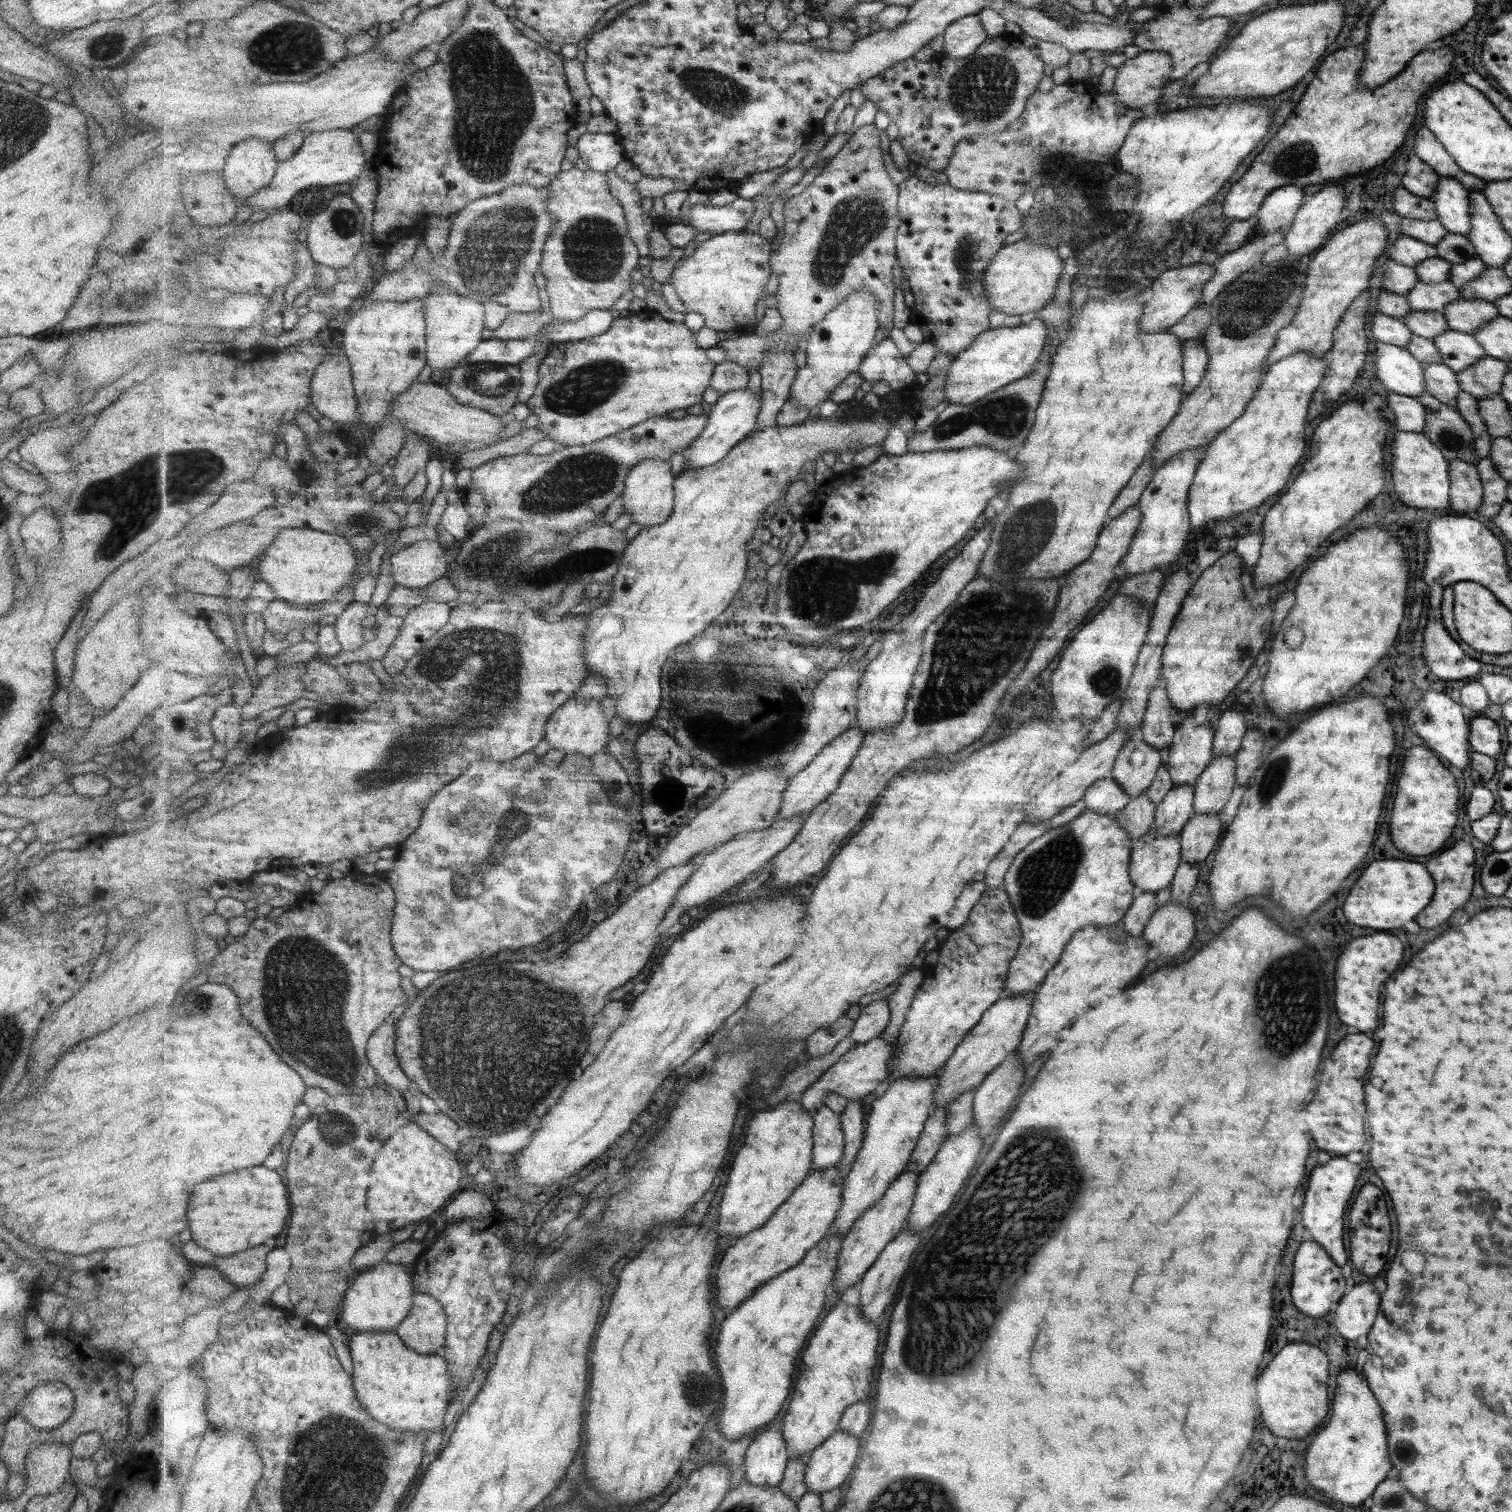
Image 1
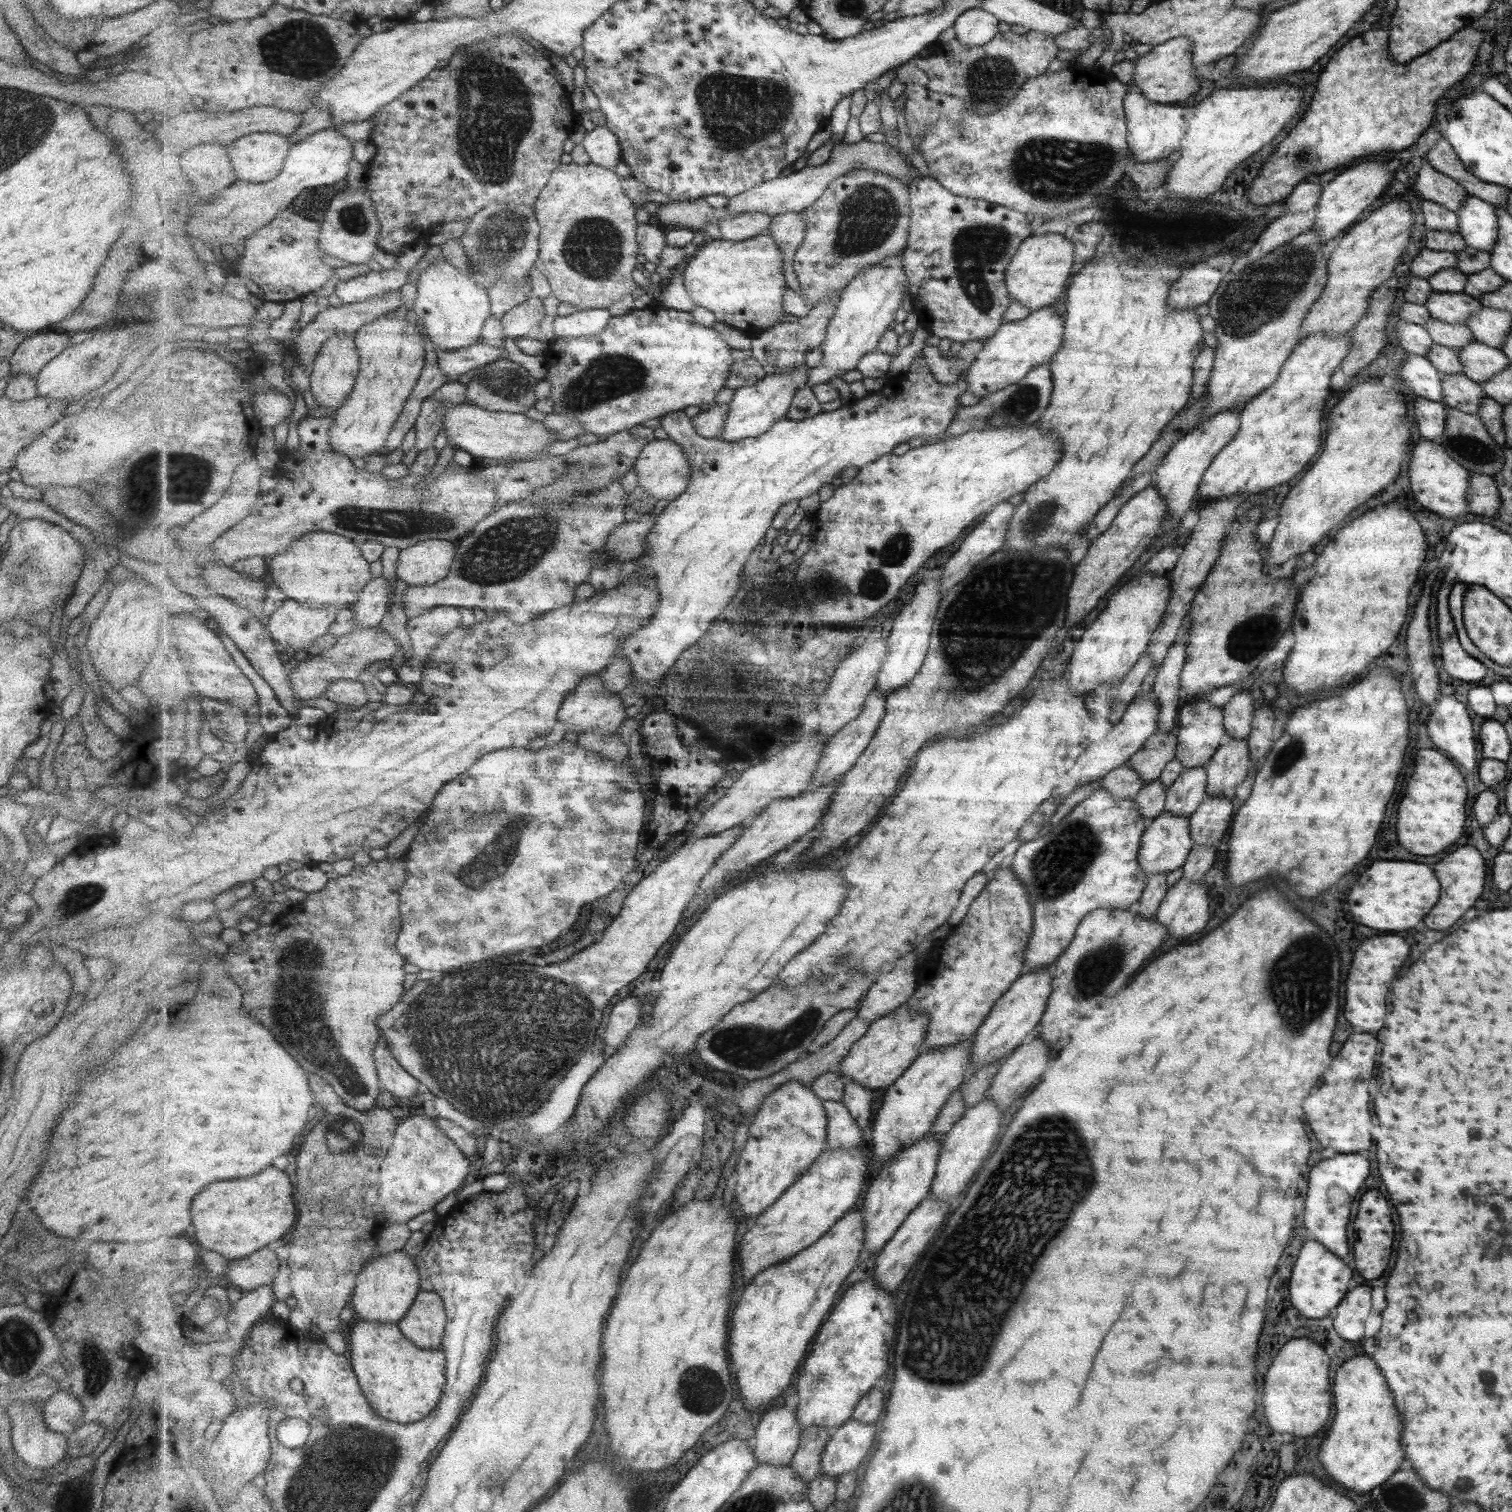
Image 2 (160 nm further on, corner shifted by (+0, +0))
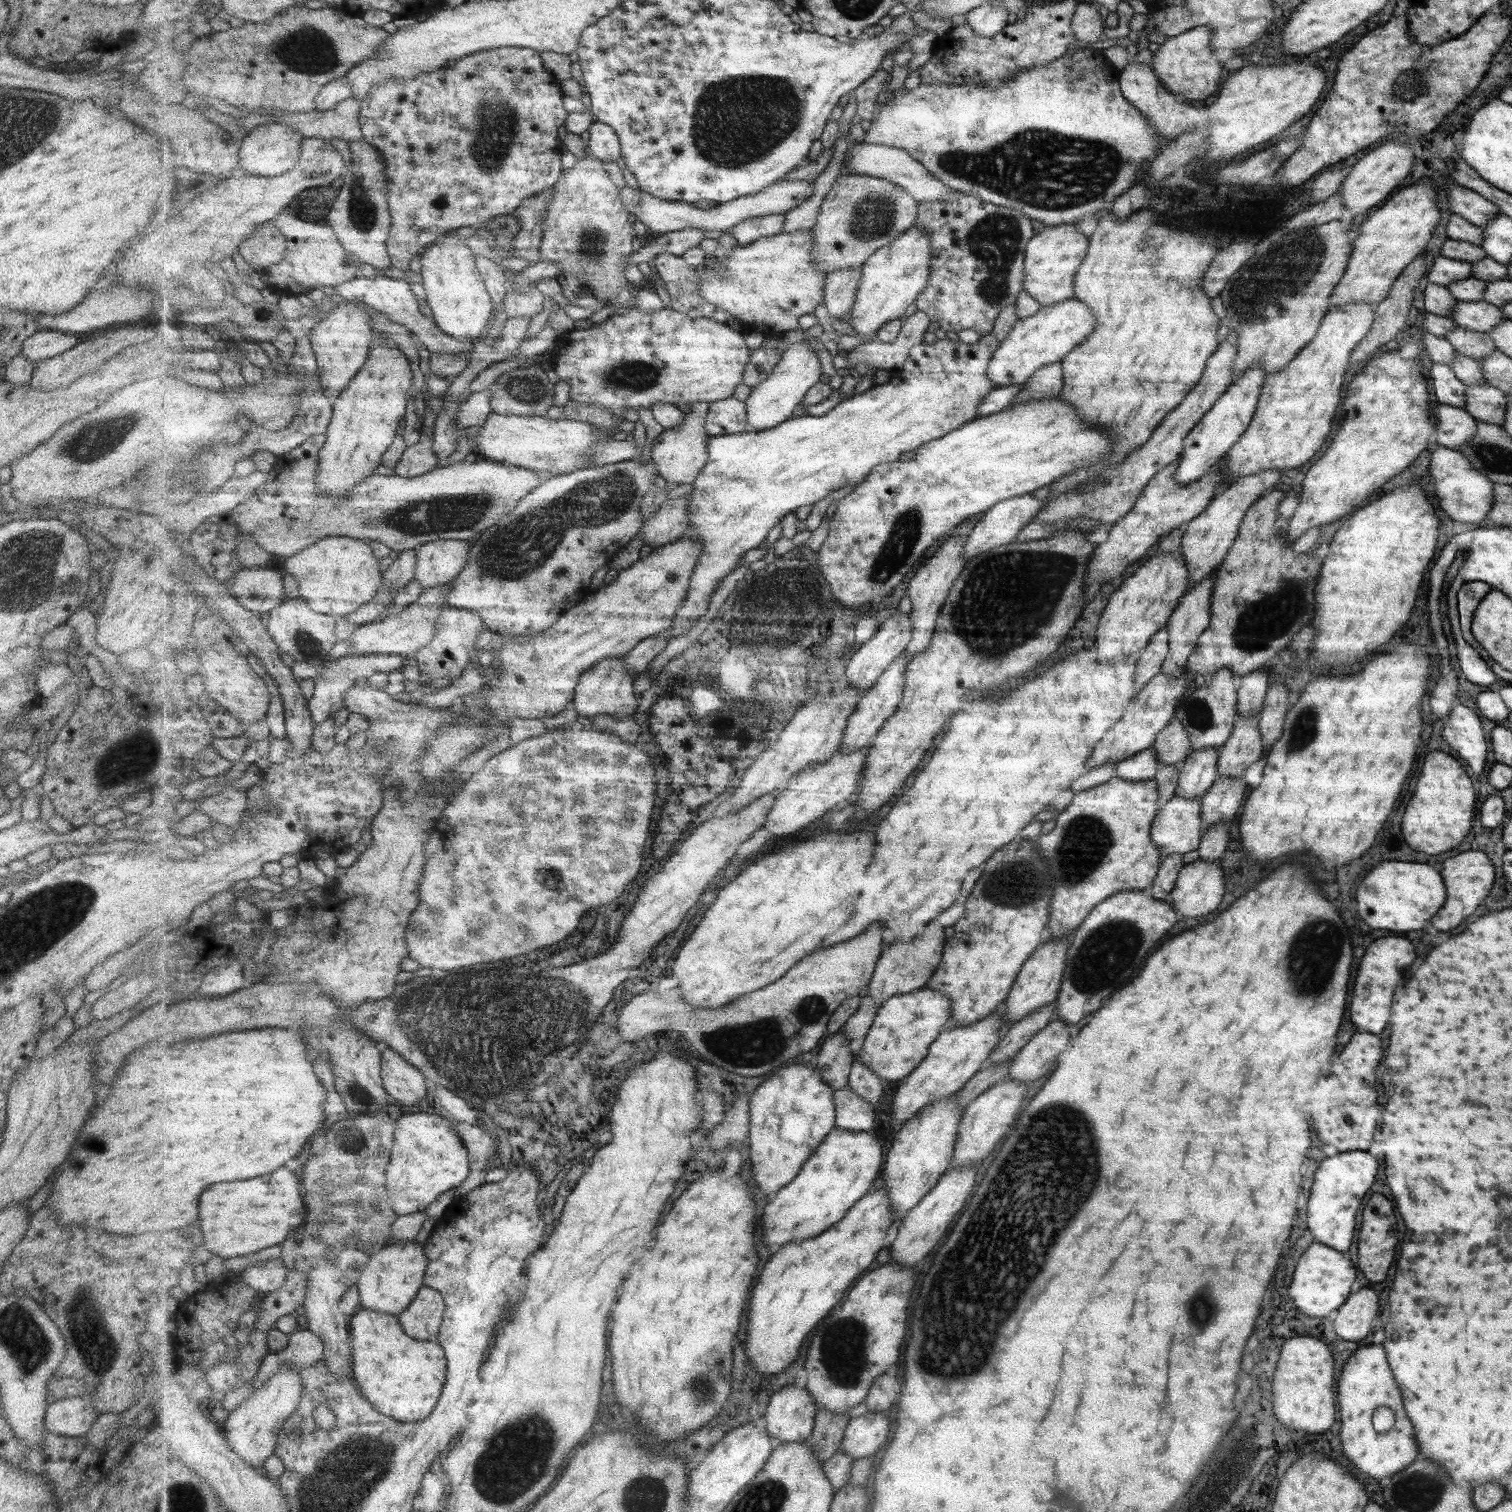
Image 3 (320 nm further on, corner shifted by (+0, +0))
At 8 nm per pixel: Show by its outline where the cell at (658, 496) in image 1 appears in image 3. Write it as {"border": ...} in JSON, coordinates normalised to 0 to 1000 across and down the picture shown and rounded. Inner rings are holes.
{"border":[[[461,265],[456,269],[456,272],[452,276],[452,280],[438,284],[433,290],[431,296],[431,305],[435,308],[435,312],[440,319],[459,319],[470,304],[470,291],[472,288],[468,284],[467,279],[470,267]]]}

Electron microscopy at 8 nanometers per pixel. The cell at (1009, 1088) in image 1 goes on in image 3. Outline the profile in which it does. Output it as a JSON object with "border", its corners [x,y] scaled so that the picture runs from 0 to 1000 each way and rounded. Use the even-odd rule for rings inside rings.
{"border":[[[698,673],[685,683],[670,698],[666,714],[682,716],[690,712],[698,704],[700,697],[708,689],[711,682]]]}

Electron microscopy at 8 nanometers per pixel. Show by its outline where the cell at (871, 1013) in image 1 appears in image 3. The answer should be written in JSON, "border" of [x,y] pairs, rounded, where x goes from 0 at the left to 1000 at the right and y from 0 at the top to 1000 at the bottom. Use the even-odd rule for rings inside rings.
{"border":[[[645,574],[642,578],[640,578],[640,583],[637,583],[637,590],[634,595],[631,597],[629,602],[624,603],[622,607],[618,607],[618,610],[614,610],[612,614],[601,623],[592,623],[584,629],[578,643],[577,648],[575,651],[575,659],[579,660],[580,667],[583,667],[588,660],[592,657],[603,657],[603,656],[610,654],[617,647],[617,644],[624,635],[624,627],[625,627],[625,612],[631,613],[636,606],[637,606],[638,598],[644,587],[644,583],[647,581],[649,575]]]}

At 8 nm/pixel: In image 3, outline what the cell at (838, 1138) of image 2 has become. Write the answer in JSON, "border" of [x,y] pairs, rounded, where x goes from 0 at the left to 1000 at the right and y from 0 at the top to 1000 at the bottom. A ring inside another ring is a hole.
{"border":[[[562,718],[552,722],[554,730],[554,745],[562,748],[576,747],[580,739],[580,731],[573,729]]]}

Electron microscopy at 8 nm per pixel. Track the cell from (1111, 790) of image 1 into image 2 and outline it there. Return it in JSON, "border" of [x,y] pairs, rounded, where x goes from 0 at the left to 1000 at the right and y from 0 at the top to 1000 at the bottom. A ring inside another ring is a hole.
{"border":[[[743,505],[735,509],[733,511],[729,513],[728,521],[731,522],[731,524],[733,524],[739,528],[749,529],[757,519],[752,510],[747,509],[747,506]]]}

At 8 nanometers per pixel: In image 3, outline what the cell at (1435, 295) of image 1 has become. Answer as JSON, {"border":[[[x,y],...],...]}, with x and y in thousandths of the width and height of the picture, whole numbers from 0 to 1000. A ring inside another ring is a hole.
{"border":[[[981,198],[964,199],[962,202],[962,206],[958,208],[958,212],[964,216],[983,220],[997,212],[994,208],[992,204]]]}

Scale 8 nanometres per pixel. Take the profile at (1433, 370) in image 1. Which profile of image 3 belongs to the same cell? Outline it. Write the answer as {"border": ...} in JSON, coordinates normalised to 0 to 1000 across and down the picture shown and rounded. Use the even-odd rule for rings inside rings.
{"border":[[[986,255],[970,255],[969,271],[978,279],[982,279],[993,282],[995,280],[996,267],[998,263],[991,256]]]}

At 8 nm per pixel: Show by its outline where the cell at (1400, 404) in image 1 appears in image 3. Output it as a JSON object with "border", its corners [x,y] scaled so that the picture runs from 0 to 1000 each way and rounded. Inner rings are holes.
{"border":[[[950,267],[948,273],[951,278],[950,294],[964,298],[976,288],[977,278],[969,271]]]}

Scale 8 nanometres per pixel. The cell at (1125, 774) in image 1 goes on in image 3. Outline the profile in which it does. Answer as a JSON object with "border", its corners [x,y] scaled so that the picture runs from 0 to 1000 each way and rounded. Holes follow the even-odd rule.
{"border":[[[779,474],[765,487],[761,494],[763,495],[767,507],[780,506],[784,503],[788,498],[788,491]]]}

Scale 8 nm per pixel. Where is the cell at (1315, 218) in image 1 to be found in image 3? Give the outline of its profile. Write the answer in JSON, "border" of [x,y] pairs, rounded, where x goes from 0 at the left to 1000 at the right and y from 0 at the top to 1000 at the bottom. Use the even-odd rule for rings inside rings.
{"border":[[[917,93],[911,98],[903,101],[895,110],[891,112],[890,118],[887,120],[886,125],[884,127],[888,131],[892,142],[890,145],[892,145],[904,138],[909,136],[912,132],[915,132],[935,111],[935,102],[932,99],[930,94]]]}

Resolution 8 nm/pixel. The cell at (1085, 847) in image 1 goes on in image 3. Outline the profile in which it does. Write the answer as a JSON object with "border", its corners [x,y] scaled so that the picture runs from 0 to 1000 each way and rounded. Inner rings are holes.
{"border":[[[737,513],[732,517],[710,525],[707,533],[698,540],[697,548],[684,554],[683,558],[686,557],[687,565],[692,567],[692,571],[697,583],[691,622],[707,618],[710,612],[715,611],[726,597],[731,596],[735,591],[747,589],[755,589],[763,583],[768,569],[767,562],[761,554],[763,542],[767,534],[765,522],[763,515],[747,517]]]}

